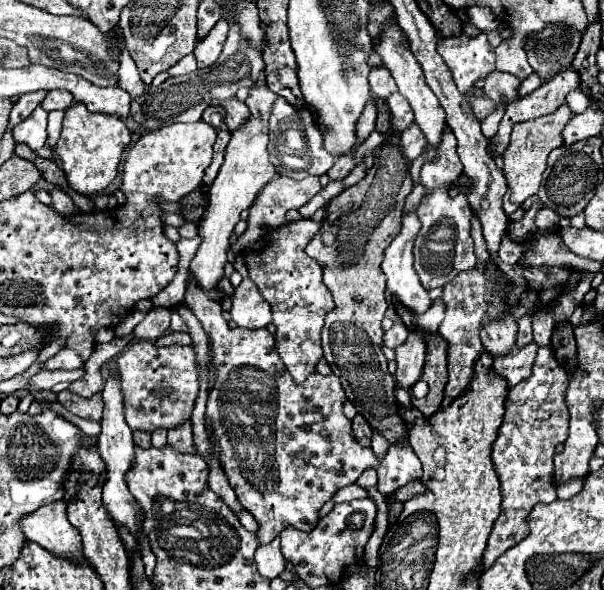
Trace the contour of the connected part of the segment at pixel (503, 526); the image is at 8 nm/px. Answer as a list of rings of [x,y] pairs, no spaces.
[[[541,347],[537,351],[537,359],[533,365],[533,375],[511,387],[505,399],[505,415],[503,423],[497,431],[497,439],[491,449],[491,461],[495,473],[501,483],[501,515],[493,525],[493,531],[487,541],[487,549],[481,557],[479,573],[485,573],[497,557],[501,557],[507,549],[523,541],[529,533],[527,515],[537,503],[551,503],[557,499],[555,481],[553,481],[553,455],[555,445],[567,439],[569,427],[569,411],[565,403],[569,375],[563,373],[561,365],[555,361],[551,347]]]

